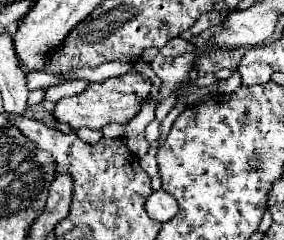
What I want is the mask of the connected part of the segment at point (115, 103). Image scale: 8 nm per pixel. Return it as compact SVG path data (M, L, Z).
M129 72L125 76L109 78L109 80L99 82L99 84L91 82L81 94L59 100L55 104L53 118L57 122L69 124L73 130L79 130L83 126L99 130L111 122L127 124L141 110L141 102L145 102L149 98L149 90L151 90L151 80L139 72Z

